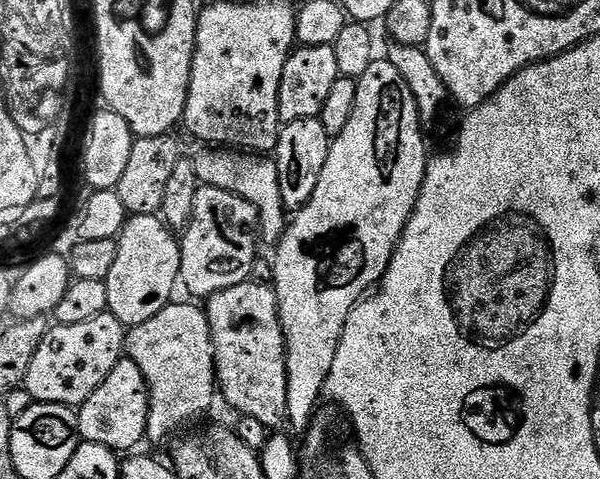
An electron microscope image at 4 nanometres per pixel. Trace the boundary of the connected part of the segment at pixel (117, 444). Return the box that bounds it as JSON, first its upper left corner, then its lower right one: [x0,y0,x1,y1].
[77,359,151,451]

